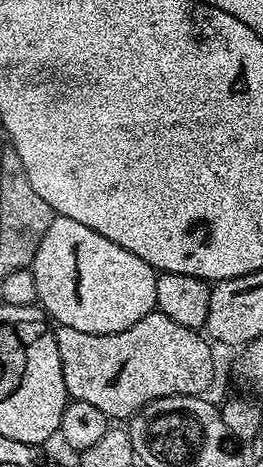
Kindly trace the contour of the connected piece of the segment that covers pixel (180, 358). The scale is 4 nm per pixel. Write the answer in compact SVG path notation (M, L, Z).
M156 312L143 316L143 320L131 324L131 328L114 334L88 334L66 326L57 326L55 333L66 395L75 402L95 404L95 408L111 420L128 420L148 402L167 396L204 395L205 389L213 382L214 347L207 341L206 335L183 328L183 324L175 324L175 320Z

